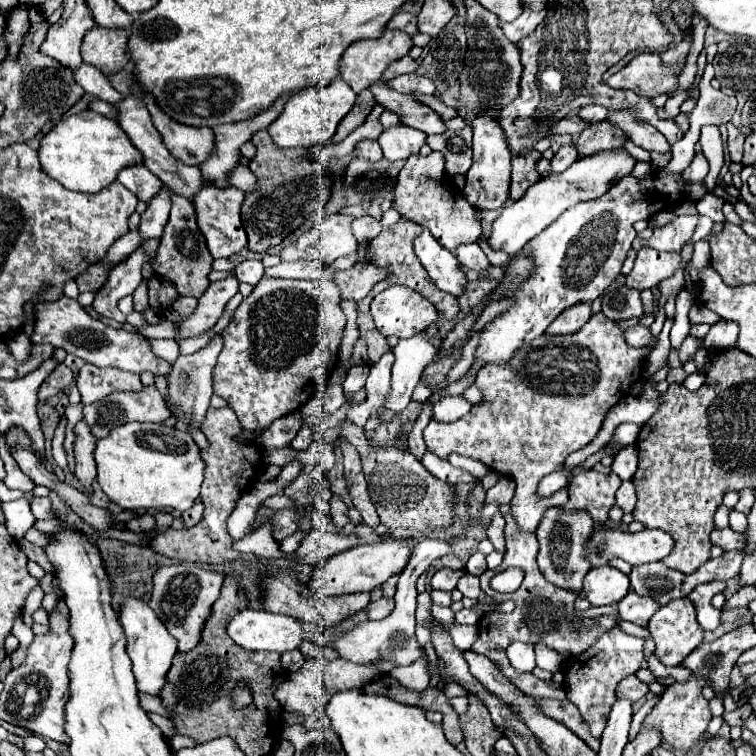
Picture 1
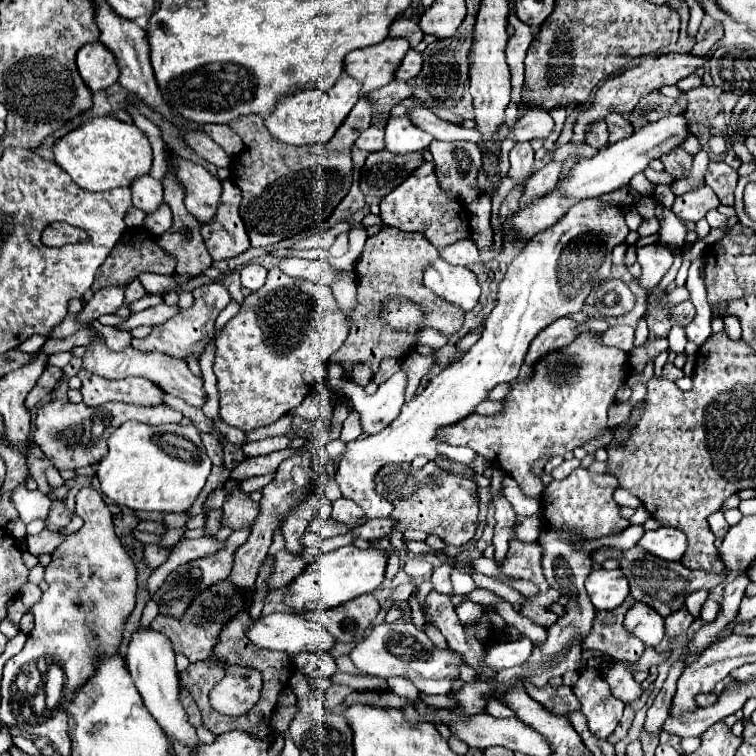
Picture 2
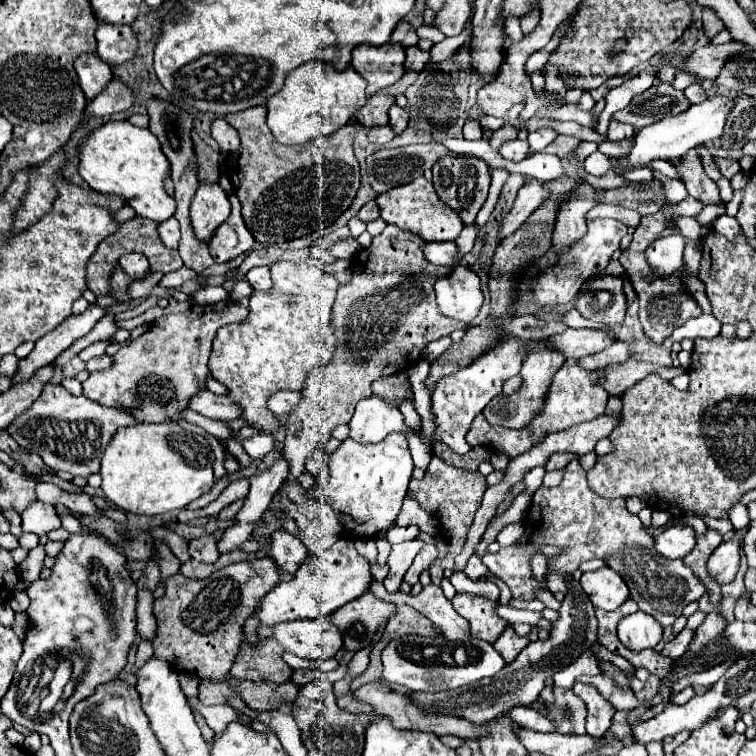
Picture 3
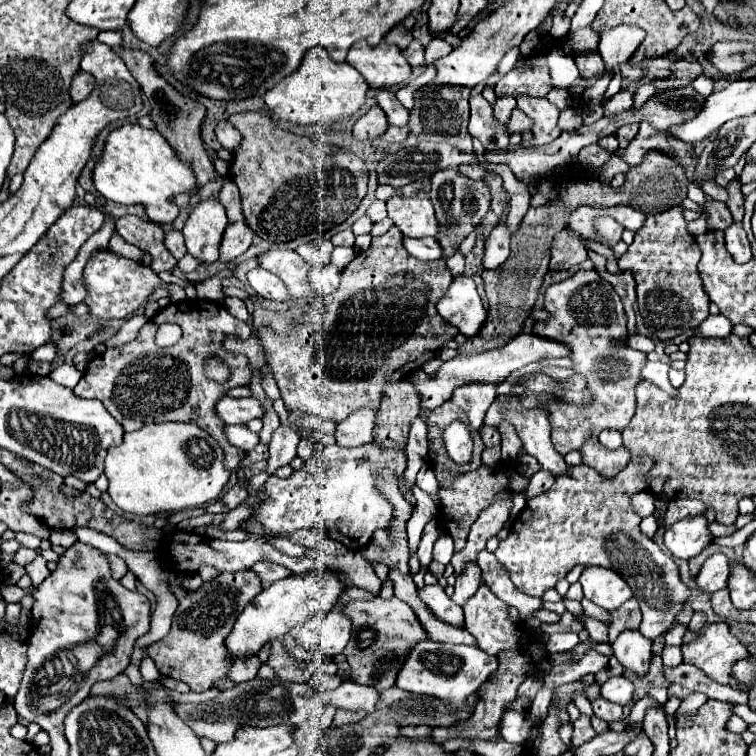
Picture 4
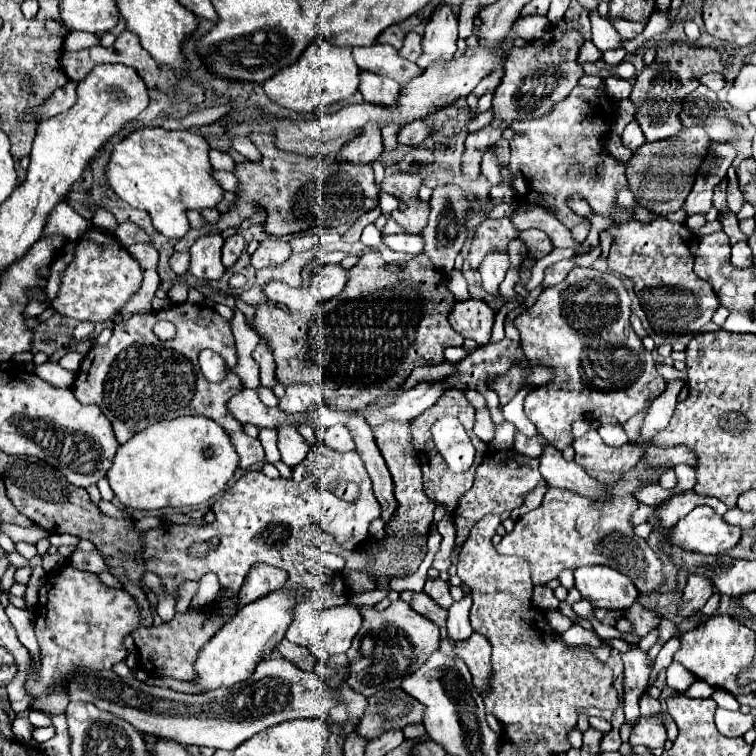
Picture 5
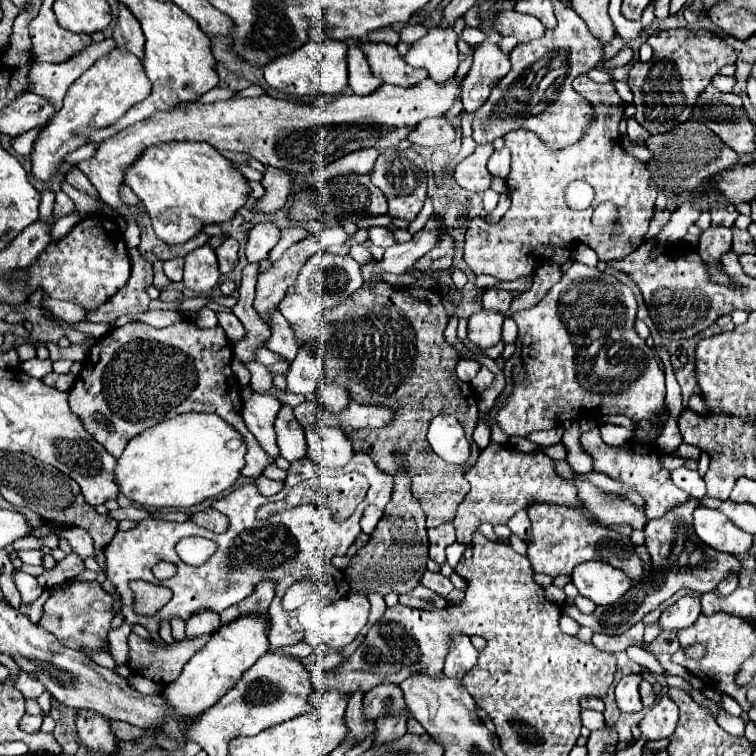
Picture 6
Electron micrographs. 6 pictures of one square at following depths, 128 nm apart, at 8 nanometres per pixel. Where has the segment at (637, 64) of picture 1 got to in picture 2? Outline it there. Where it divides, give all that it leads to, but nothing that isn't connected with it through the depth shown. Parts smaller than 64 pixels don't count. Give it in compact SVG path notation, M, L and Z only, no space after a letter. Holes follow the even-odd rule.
M660 54L660 56L646 56L642 60L642 64L628 68L624 72L620 72L618 76L608 78L596 92L593 102L590 107L578 116L576 124L574 124L574 136L572 142L584 142L584 130L586 126L590 126L590 122L594 120L604 120L608 112L626 112L632 110L640 98L656 92L658 88L666 86L666 84L676 84L678 80L694 74L696 68L700 68L704 64L704 56L698 58L694 54Z

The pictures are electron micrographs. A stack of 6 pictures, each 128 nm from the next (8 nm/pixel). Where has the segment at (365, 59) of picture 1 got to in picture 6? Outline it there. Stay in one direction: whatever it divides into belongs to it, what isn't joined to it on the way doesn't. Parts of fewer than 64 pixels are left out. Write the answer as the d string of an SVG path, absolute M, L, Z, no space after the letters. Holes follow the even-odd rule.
M364 42L364 44L360 44L360 48L362 48L372 72L378 78L382 78L386 84L396 84L396 86L408 88L428 76L428 72L424 72L424 68L412 68L410 64L404 64L404 58L390 44Z

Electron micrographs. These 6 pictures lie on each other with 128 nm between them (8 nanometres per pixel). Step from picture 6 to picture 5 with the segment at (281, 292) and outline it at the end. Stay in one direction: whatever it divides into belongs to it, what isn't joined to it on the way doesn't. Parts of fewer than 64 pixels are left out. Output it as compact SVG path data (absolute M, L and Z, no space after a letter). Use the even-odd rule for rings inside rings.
M372 250L364 256L360 256L358 264L354 264L350 268L348 284L344 286L344 292L340 292L340 296L324 302L324 308L320 310L320 320L300 320L298 322L298 314L284 312L268 302L268 304L262 304L256 308L256 318L252 322L252 330L262 340L266 340L266 344L272 348L274 362L276 362L276 376L282 382L282 386L318 384L324 404L332 410L342 410L342 396L340 396L338 384L352 384L356 380L382 382L388 392L394 388L394 384L400 386L408 378L412 368L444 362L446 346L462 346L464 338L450 326L450 322L446 318L452 304L454 304L454 296L448 290L446 274L442 270L438 270L432 264L432 260L428 260L424 254L402 264L400 272L390 272L380 250ZM312 364L316 368L320 368L322 376L326 380L338 380L338 384L320 380L320 372L314 370Z

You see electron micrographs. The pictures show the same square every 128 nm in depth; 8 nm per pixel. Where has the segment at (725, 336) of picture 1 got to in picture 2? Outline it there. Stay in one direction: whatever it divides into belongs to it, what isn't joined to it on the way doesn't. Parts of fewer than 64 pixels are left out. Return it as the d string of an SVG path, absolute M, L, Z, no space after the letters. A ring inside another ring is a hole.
M726 316L724 318L724 332L728 334L730 340L740 340L740 320L736 316Z

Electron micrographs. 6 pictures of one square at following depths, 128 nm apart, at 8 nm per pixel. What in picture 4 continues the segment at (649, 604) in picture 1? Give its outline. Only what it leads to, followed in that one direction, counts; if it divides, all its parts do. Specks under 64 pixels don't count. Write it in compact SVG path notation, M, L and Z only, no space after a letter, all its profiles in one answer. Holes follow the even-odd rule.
M624 630L620 634L620 640L612 644L612 650L622 666L630 668L636 674L648 672L648 664L652 658L652 642L644 638L640 630Z

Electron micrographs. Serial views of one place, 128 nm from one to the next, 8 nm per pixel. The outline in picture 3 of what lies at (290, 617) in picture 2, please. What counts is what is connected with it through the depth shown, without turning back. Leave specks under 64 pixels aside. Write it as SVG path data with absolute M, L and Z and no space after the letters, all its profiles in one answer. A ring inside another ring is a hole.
M330 618L276 624L274 636L284 650L310 660L332 658L342 648L342 636Z

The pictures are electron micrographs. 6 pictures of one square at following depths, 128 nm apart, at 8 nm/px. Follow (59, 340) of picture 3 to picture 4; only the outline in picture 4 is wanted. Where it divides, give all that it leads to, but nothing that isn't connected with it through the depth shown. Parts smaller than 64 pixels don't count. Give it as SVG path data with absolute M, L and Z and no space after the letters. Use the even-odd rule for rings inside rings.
M48 342L48 344L44 344L44 346L40 346L40 348L36 348L32 352L32 360L54 360L56 350L58 350L56 344L54 342Z

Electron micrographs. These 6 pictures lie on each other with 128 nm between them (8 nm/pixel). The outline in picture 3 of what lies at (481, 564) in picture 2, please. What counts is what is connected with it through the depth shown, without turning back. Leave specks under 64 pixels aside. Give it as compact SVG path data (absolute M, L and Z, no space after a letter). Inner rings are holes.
M549 590L537 592L535 598L543 602L546 608L550 608L556 611L559 610L562 604L555 599L554 595Z

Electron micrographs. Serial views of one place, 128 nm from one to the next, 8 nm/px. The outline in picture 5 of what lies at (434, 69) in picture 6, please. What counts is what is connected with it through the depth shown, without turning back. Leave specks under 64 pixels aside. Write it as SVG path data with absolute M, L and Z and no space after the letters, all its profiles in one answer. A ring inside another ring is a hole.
M440 6L432 12L430 22L424 28L422 50L424 54L418 58L418 66L426 68L434 60L450 60L456 52L458 38L458 16L450 6Z

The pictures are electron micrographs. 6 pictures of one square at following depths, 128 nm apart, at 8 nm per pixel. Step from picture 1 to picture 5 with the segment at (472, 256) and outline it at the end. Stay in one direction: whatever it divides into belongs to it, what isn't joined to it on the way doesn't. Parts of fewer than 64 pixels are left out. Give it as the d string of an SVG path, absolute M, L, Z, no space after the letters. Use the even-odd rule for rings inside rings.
M402 232L402 234L392 234L392 236L382 236L382 240L386 242L386 246L394 252L406 252L406 254L422 254L424 250L424 240L422 236L412 236L408 232Z

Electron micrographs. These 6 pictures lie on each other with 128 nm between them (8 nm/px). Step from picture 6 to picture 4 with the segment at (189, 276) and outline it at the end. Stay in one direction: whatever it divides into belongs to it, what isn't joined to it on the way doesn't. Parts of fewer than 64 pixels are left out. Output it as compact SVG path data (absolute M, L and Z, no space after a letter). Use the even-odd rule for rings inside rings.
M208 198L198 202L186 224L184 224L184 240L188 252L202 262L218 260L218 246L228 224L226 208L218 198Z

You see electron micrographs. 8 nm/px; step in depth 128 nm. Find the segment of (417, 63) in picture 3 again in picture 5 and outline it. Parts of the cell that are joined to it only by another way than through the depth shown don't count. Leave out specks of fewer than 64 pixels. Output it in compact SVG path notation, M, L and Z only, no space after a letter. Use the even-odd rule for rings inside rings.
M408 32L406 40L404 40L404 46L400 48L400 56L410 60L410 62L416 62L420 58L420 40L422 40L420 34Z

